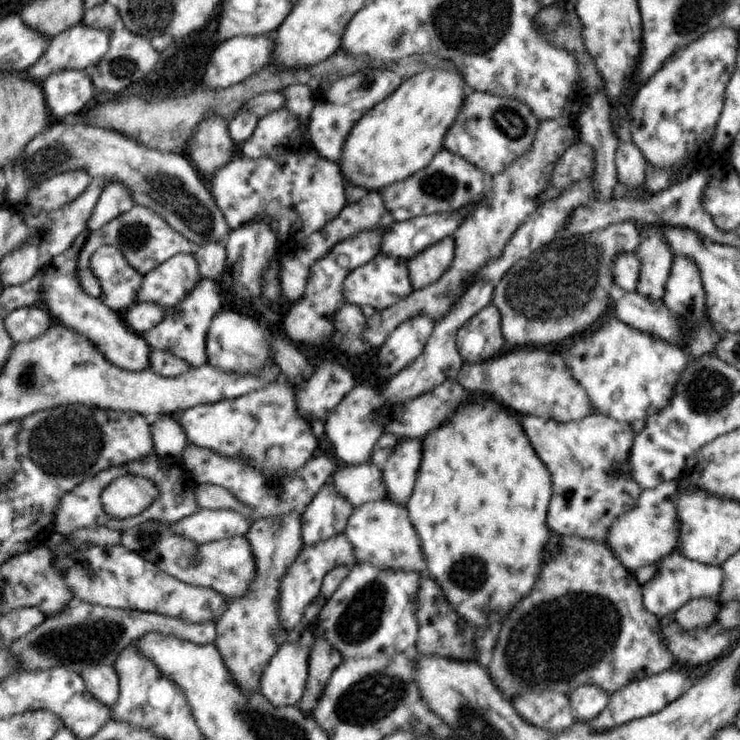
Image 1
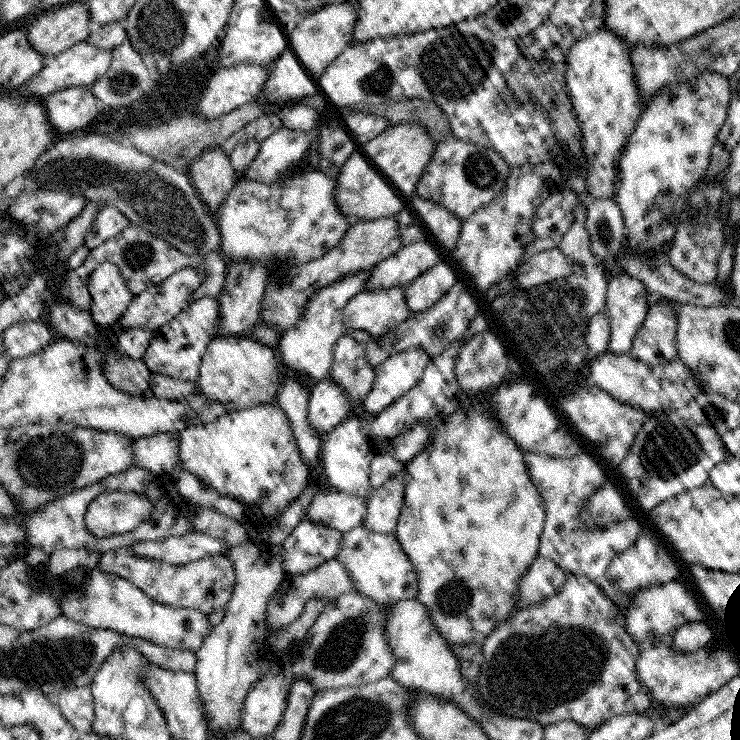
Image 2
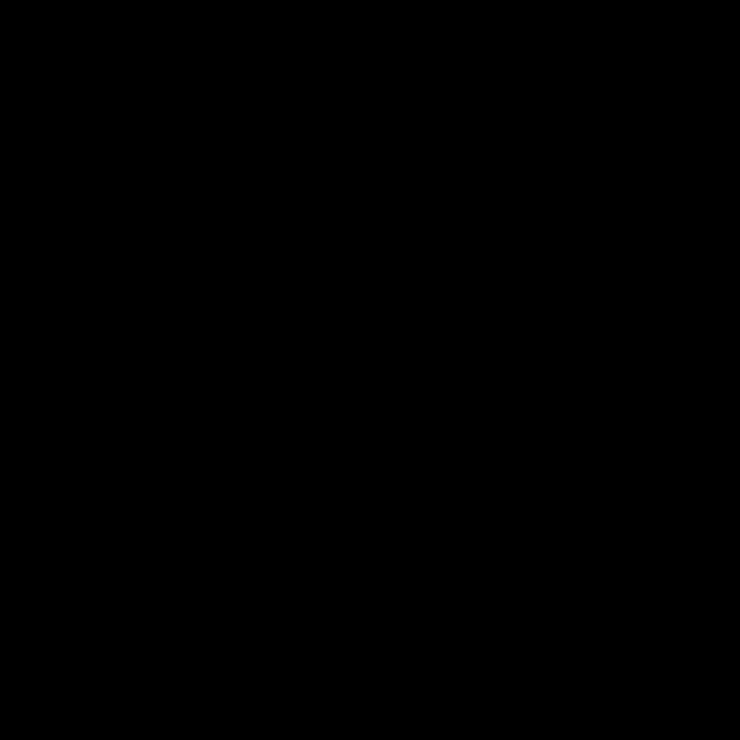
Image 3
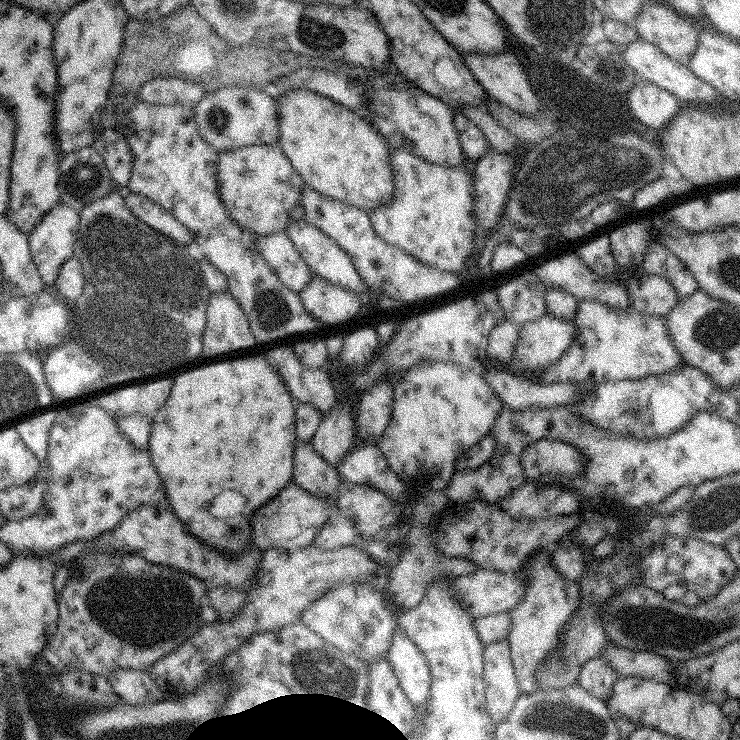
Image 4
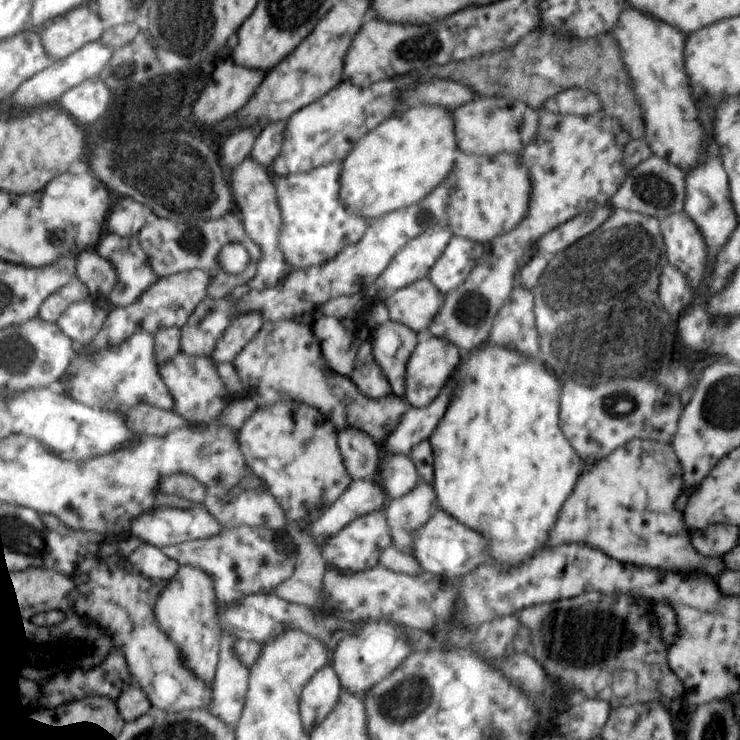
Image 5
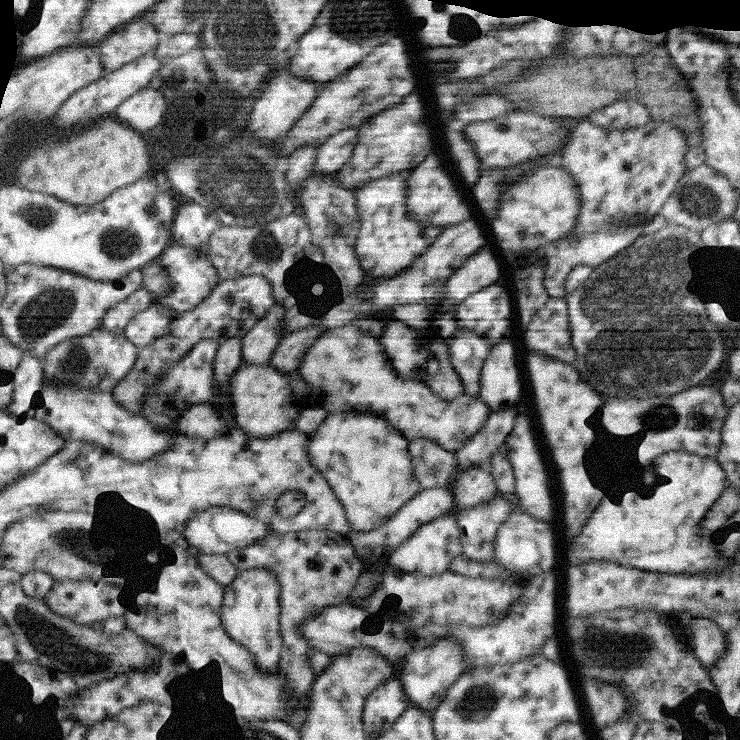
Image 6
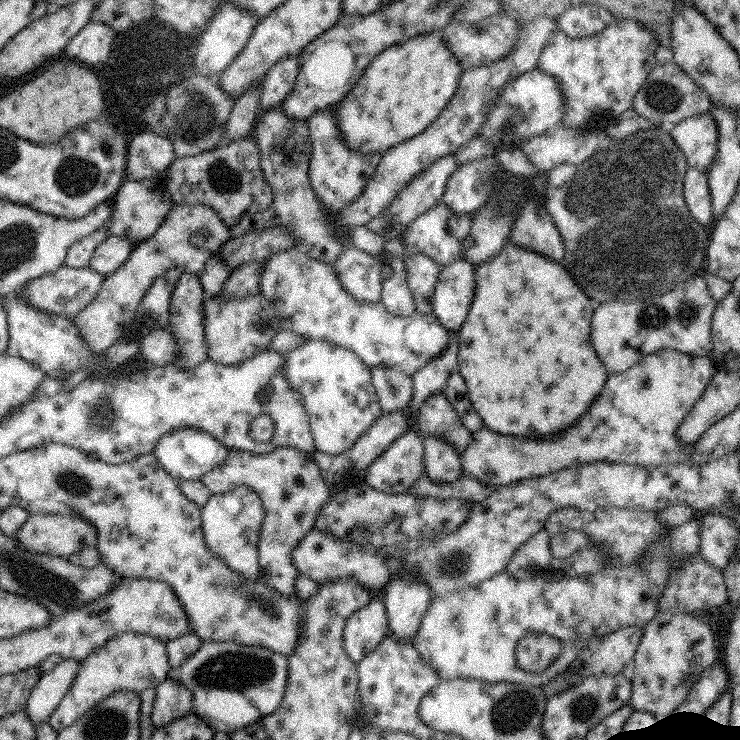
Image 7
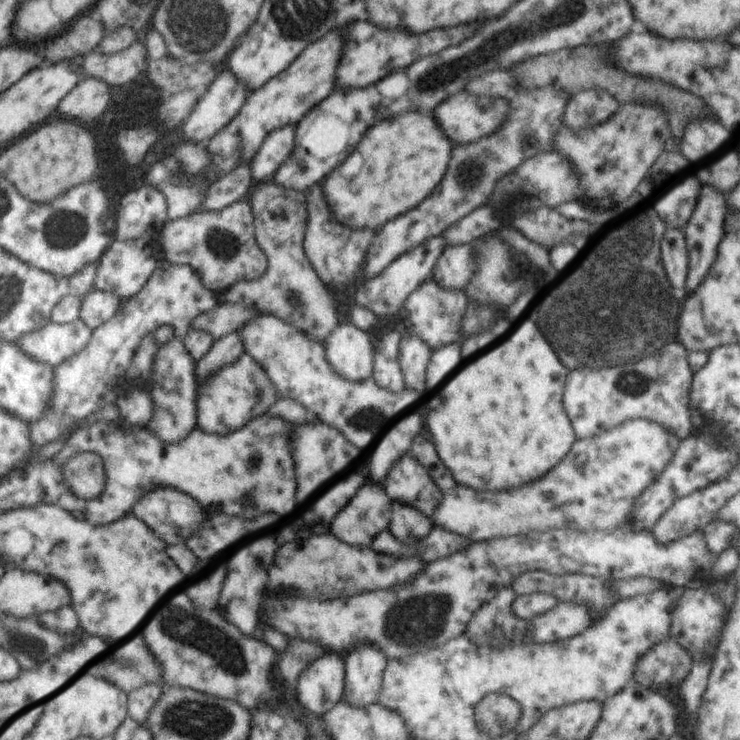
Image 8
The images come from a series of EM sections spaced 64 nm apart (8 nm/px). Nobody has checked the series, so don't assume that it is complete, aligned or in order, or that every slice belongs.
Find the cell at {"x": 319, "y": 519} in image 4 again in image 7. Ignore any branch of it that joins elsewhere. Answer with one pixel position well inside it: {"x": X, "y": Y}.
{"x": 634, "y": 422}

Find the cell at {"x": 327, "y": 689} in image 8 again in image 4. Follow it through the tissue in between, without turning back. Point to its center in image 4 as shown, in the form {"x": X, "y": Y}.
{"x": 412, "y": 675}

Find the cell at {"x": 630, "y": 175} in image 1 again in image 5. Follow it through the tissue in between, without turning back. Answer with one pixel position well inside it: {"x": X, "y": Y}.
{"x": 655, "y": 189}

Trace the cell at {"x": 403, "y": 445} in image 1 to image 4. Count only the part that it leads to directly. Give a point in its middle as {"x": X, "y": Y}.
{"x": 310, "y": 473}

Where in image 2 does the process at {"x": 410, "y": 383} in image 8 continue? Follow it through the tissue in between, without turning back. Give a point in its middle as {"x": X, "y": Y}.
{"x": 350, "y": 366}

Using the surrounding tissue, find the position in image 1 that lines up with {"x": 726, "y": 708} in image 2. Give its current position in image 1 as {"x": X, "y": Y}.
{"x": 739, "y": 674}

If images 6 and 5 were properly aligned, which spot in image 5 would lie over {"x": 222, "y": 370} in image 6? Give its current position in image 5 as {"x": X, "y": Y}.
{"x": 161, "y": 364}

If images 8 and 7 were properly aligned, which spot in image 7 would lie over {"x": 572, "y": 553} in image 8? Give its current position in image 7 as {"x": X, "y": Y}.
{"x": 604, "y": 487}

